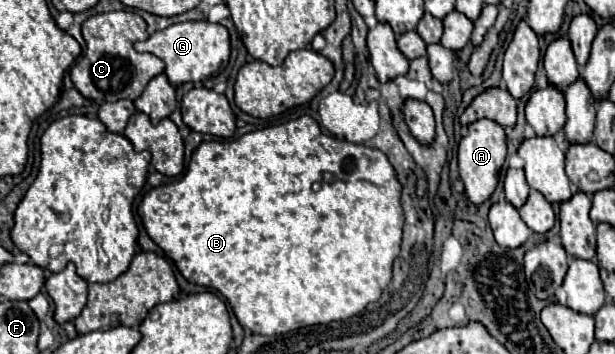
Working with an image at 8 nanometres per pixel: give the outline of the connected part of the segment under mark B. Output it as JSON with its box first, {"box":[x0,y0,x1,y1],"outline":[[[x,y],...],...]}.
{"box":[138,116,404,336],"outline":[[[302,116],[286,124],[248,132],[240,136],[238,140],[202,142],[192,154],[186,174],[178,182],[158,186],[152,192],[148,192],[138,206],[138,214],[142,216],[142,222],[150,238],[166,252],[166,256],[176,264],[176,268],[188,282],[216,288],[232,306],[242,328],[252,330],[254,334],[270,336],[270,334],[284,334],[290,330],[298,330],[304,326],[346,320],[358,314],[360,310],[364,310],[370,302],[376,302],[380,298],[382,290],[390,284],[394,258],[398,258],[400,254],[402,226],[404,226],[400,192],[402,192],[402,184],[398,182],[398,176],[384,152],[376,148],[368,148],[364,144],[352,144],[352,142],[328,136],[320,132],[320,126],[314,118]]]}

